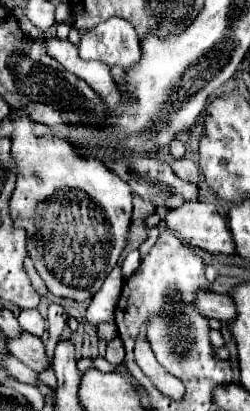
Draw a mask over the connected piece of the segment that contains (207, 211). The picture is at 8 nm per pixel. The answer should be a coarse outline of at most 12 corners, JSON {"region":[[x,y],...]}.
{"region":[[188,200],[164,224],[184,244],[234,252],[230,230],[212,204]]}

